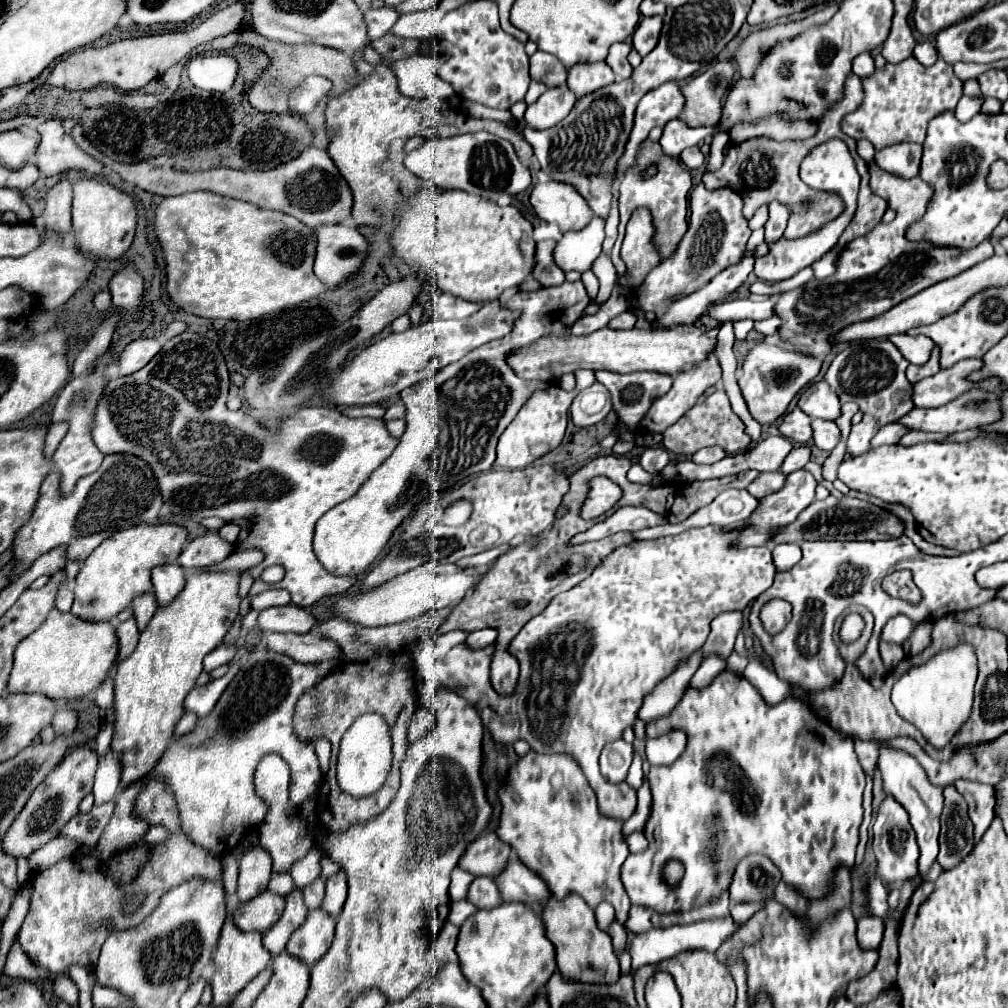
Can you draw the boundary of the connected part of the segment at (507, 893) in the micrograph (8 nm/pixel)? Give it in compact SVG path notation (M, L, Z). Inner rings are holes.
M510 857L504 871L496 877L496 887L504 901L522 901L534 909L540 909L540 905L550 897L544 881L516 857Z

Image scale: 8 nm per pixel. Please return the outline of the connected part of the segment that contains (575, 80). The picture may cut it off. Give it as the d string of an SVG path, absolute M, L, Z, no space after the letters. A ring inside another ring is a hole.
M604 61L580 63L568 71L568 89L580 99L594 89L602 89L614 81L612 69Z

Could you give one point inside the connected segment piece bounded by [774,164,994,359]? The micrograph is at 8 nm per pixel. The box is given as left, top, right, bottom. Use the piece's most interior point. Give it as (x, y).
(881, 269)

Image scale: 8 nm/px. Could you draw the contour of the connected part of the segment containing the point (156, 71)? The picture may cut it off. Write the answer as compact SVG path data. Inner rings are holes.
M236 1L220 11L216 11L212 17L208 17L204 23L190 31L174 31L174 33L162 33L162 35L148 35L148 37L136 37L136 39L124 39L110 43L106 47L94 49L82 49L78 53L72 53L64 59L58 61L54 67L52 75L48 77L48 83L54 87L64 87L64 89L92 89L100 83L108 83L112 87L118 87L122 91L136 91L144 85L148 85L152 79L158 79L180 63L184 57L188 57L196 47L210 43L216 37L234 33L242 27L244 19L244 1Z

